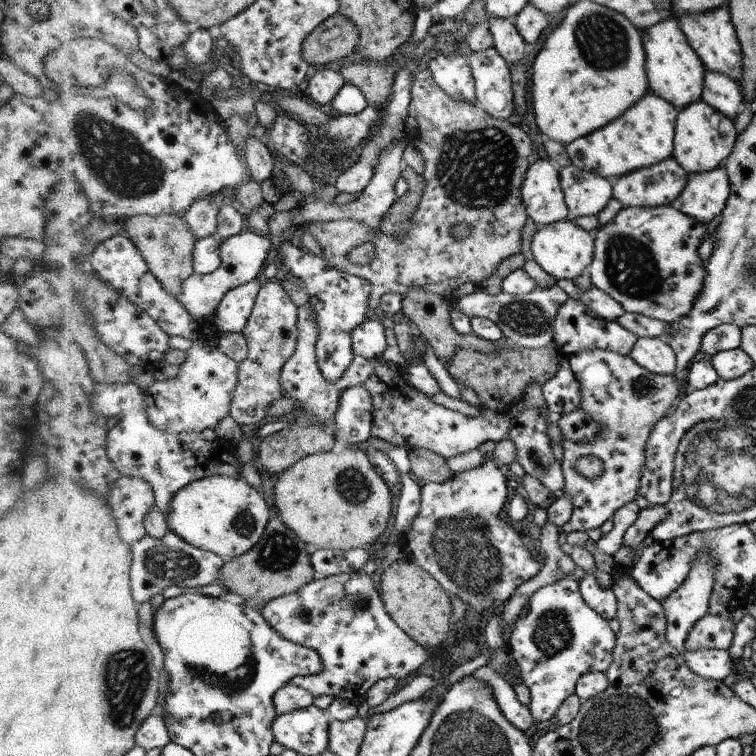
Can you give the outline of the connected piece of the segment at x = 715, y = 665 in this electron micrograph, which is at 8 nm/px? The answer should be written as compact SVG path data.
M724 649L682 651L684 662L703 679L722 681L732 672L732 658Z

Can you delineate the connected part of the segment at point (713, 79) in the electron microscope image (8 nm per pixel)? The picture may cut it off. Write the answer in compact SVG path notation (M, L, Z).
M710 70L705 73L705 88L702 90L701 100L735 120L744 96L741 85L736 80Z

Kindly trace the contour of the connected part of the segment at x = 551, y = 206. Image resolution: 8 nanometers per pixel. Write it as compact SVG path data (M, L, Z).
M536 158L534 164L530 164L521 188L521 199L525 203L526 214L538 227L550 226L570 217L560 172L548 160Z

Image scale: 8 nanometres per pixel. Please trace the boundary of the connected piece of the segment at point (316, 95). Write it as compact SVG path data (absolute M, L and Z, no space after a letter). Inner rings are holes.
M318 68L308 83L308 94L323 109L329 109L332 99L340 92L345 80L340 72Z

